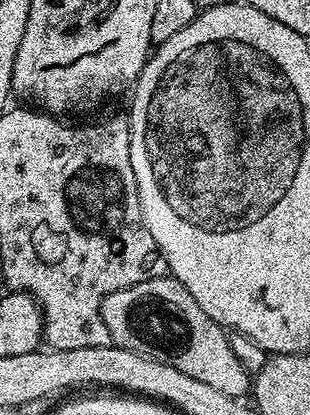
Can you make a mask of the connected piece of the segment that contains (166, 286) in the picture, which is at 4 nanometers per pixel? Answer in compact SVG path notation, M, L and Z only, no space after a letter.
M148 279L127 289L119 289L105 298L101 306L101 316L103 325L107 325L107 333L111 333L116 346L143 353L147 357L155 357L155 361L167 361L167 365L175 365L175 369L187 373L187 377L195 377L195 381L212 385L214 389L219 389L219 393L227 393L233 399L241 399L250 394L250 372L245 371L239 357L231 353L226 328L207 317L207 313L199 309L199 301L195 301L195 297L191 297L191 293L187 293L187 289L176 279Z

